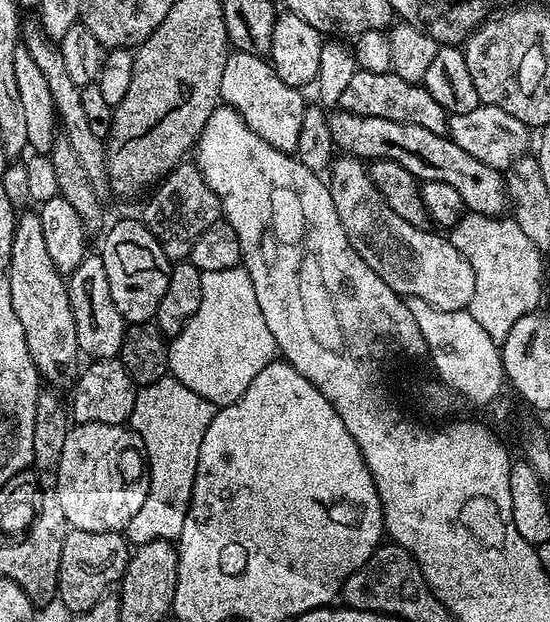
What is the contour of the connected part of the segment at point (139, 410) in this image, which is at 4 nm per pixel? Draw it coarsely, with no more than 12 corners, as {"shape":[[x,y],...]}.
{"shape":[[167,376],[128,423],[150,487],[124,534],[176,540],[215,405]]}

